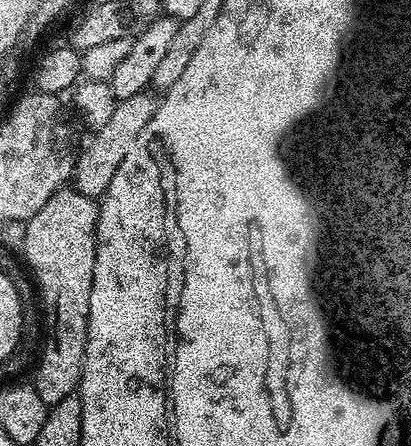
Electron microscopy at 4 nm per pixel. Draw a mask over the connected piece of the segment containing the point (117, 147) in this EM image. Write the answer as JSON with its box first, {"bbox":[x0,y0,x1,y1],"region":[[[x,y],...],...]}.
{"bbox":[74,91,158,198],"region":[[[143,91],[119,101],[114,114],[110,114],[108,121],[95,129],[96,137],[85,148],[83,145],[76,158],[74,173],[74,187],[79,192],[93,198],[103,197],[105,190],[110,186],[110,178],[114,178],[114,170],[122,166],[126,154],[130,152],[130,146],[134,146],[138,134],[142,134],[146,122],[154,118],[158,100],[155,95],[152,95],[153,97],[148,95],[147,91]]]}

